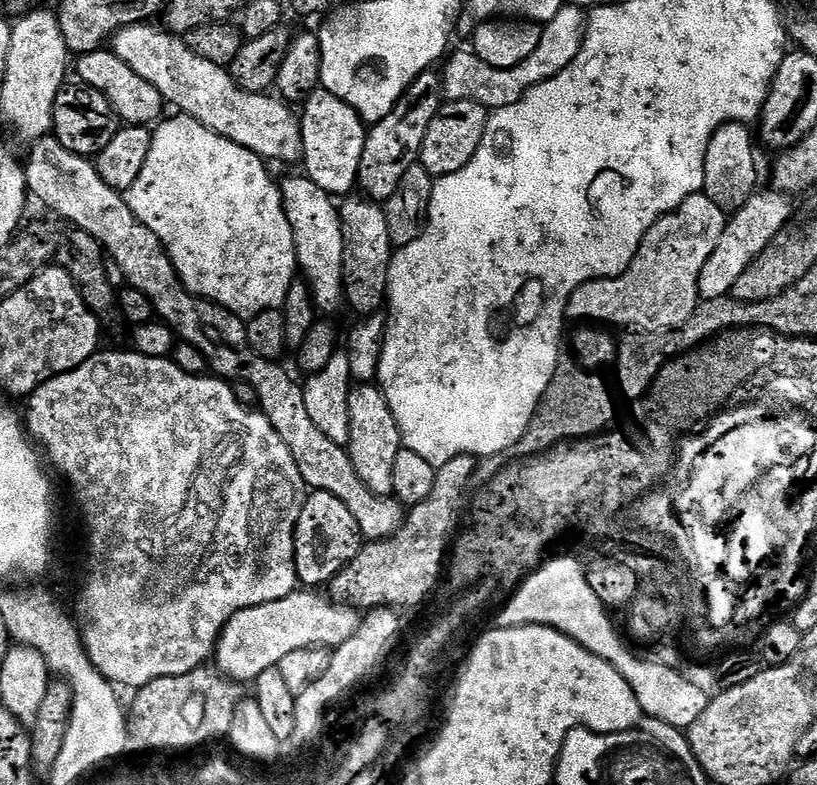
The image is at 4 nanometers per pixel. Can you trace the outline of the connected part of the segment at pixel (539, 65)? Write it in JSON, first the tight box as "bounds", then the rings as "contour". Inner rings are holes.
{"bounds":[442,6,585,110],"contour":[[[565,6],[554,19],[543,25],[544,33],[538,42],[538,50],[534,50],[534,54],[530,54],[526,62],[509,68],[490,66],[482,62],[482,58],[478,58],[472,50],[453,51],[442,64],[445,97],[448,100],[473,100],[489,110],[518,102],[524,97],[526,90],[554,78],[562,70],[566,70],[566,66],[574,62],[574,58],[578,58],[578,50],[584,41],[585,23],[585,9]]]}

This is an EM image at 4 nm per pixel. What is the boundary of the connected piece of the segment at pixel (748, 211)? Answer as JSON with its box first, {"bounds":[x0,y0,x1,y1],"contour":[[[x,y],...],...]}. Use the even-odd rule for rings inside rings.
{"bounds":[698,190,793,301],"contour":[[[760,190],[755,196],[751,196],[746,206],[728,216],[728,225],[722,230],[722,238],[718,238],[718,246],[714,246],[714,254],[706,258],[706,266],[702,266],[702,274],[698,278],[701,301],[725,299],[731,293],[734,282],[742,278],[742,274],[756,261],[758,254],[762,254],[762,250],[770,246],[772,239],[789,227],[793,216],[792,204],[788,200],[791,199],[785,193]]]}

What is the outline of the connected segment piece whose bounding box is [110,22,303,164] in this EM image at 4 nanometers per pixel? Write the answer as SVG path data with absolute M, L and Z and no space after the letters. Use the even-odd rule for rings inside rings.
M141 22L121 28L112 37L110 50L122 58L134 74L146 78L146 82L162 94L165 105L172 107L173 104L177 113L192 116L202 122L202 126L222 134L222 138L230 138L230 142L238 142L238 146L250 150L265 162L281 160L284 164L292 164L303 157L301 117L295 111L292 113L283 99L239 88L228 68L198 58L198 54L185 46L181 37L152 27L156 26Z

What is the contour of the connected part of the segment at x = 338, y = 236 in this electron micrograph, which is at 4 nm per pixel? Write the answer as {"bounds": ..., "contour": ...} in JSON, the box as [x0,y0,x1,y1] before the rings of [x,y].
{"bounds":[280,174,344,314],"contour":[[[304,174],[292,176],[280,184],[280,197],[284,199],[286,218],[294,230],[296,263],[303,279],[312,290],[312,302],[317,313],[332,314],[344,308],[343,256],[344,226],[340,220],[340,209],[334,197],[319,189]]]}

